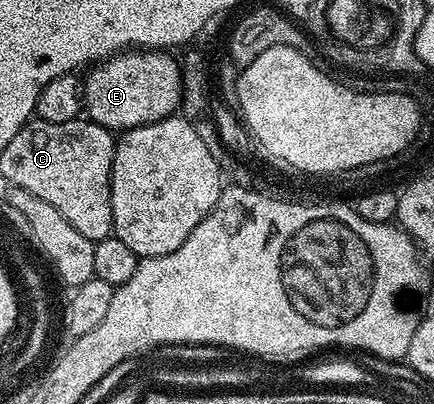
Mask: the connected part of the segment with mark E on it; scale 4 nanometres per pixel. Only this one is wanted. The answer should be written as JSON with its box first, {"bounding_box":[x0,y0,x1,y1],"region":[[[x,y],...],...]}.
{"bounding_box":[82,50,181,130],"region":[[[125,50],[87,69],[88,77],[82,80],[82,108],[87,119],[109,130],[127,130],[153,124],[173,115],[181,107],[181,61],[168,50]]]}

